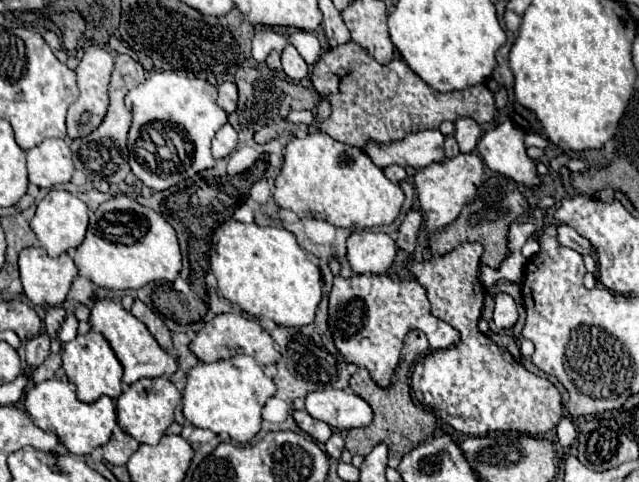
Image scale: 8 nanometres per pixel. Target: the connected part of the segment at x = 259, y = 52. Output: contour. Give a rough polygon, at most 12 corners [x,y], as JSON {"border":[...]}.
{"border":[[257,28],[253,58],[265,62],[271,52],[283,52],[289,36],[277,28]]}

